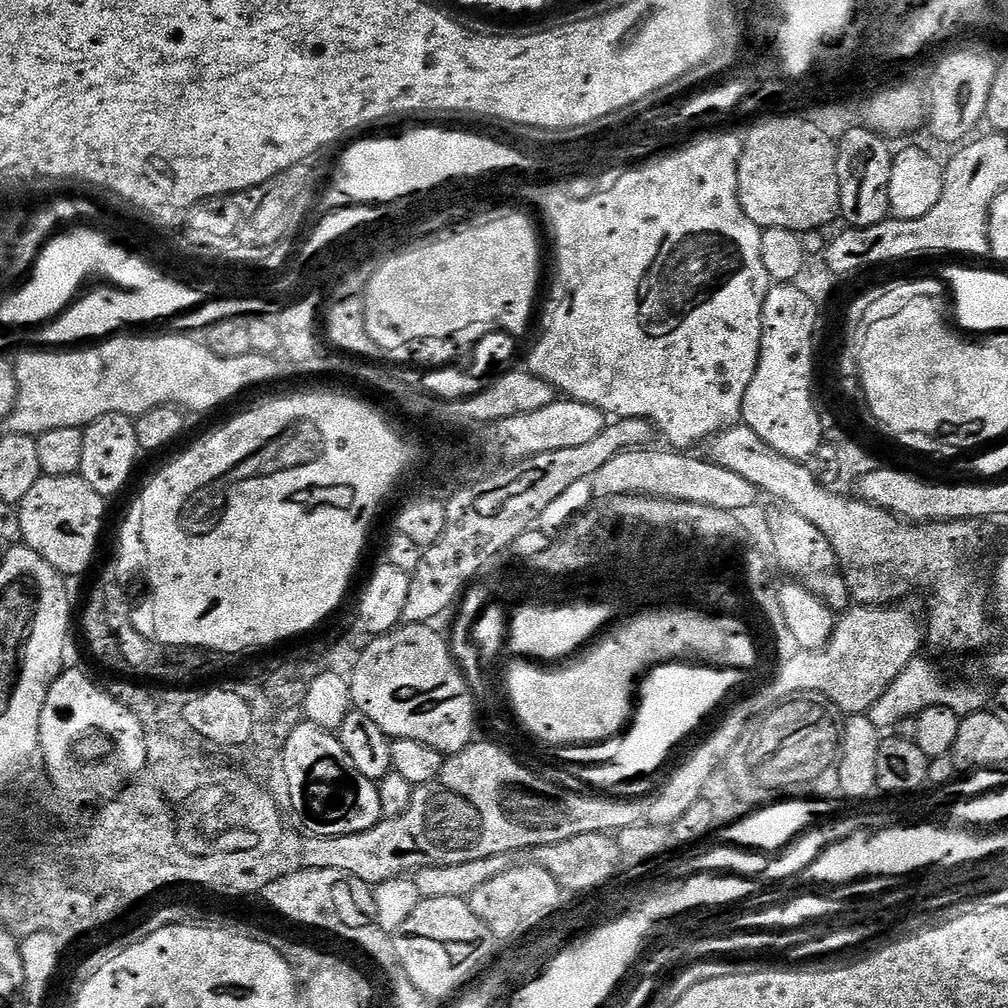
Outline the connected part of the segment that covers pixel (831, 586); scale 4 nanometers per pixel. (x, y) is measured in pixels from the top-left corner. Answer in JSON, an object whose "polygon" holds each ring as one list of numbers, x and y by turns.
{"polygon":[[772,504,767,507,766,516,769,531,772,534,774,562,797,583,810,590,831,608,832,611,845,611,851,603,848,584,842,572,839,571,838,561,820,527,807,522,797,512,792,512,783,506]]}

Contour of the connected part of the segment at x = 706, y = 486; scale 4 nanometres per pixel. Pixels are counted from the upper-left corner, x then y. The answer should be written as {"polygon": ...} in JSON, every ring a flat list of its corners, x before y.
{"polygon":[[629,450,623,453,624,468,616,460,606,462,600,474,591,479,594,496,600,498,605,492,608,496,616,496,615,498,623,497,625,493,629,497,664,497,668,500,705,504,728,512,754,504,753,486,746,482,746,478,742,478,742,474,722,470,703,458,695,460,692,454,685,454,680,450,660,453,648,451,652,450]]}

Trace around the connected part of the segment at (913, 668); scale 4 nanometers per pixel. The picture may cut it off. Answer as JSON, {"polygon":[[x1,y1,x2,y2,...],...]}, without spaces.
{"polygon":[[923,658,911,661,907,668,891,683,886,692,869,710,868,715,874,726,878,726,882,732,893,729,898,722,905,717,917,717,922,711,934,707,950,708,959,718,983,711,988,704,987,691,984,692,973,683,964,682,962,686,952,686,942,680,927,664]]}

